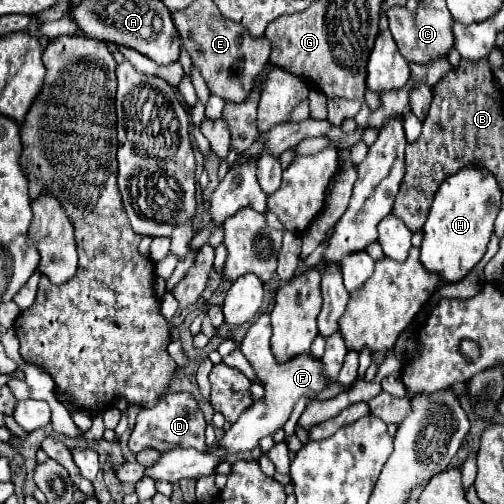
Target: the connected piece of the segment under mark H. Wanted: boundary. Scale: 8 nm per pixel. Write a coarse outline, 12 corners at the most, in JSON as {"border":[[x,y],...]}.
{"border":[[469,163],[439,185],[425,269],[463,279],[487,251],[503,191]]}

